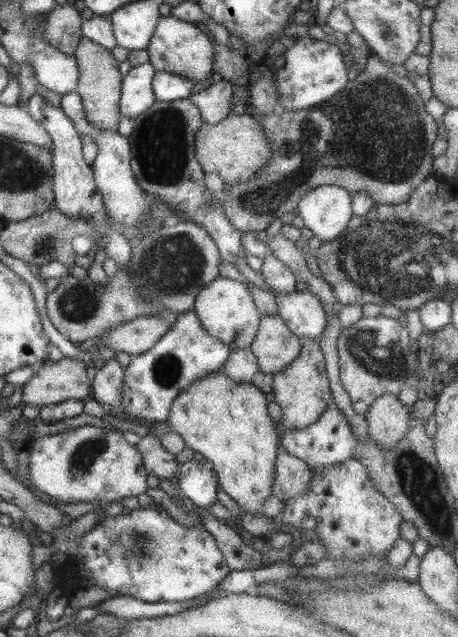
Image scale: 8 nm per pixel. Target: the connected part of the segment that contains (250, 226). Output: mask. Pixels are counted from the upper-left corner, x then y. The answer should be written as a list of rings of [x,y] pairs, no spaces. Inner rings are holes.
[[[368,57],[365,66],[351,73],[348,83],[334,97],[319,103],[317,108],[280,110],[279,113],[275,111],[260,117],[250,105],[250,93],[244,105],[245,111],[261,124],[270,143],[269,159],[247,183],[224,185],[223,191],[212,194],[226,220],[240,233],[266,230],[274,219],[294,212],[304,193],[316,187],[334,185],[344,189],[351,197],[364,192],[373,203],[395,206],[405,202],[416,187],[432,177],[431,144],[439,134],[434,119],[423,109],[424,102],[416,93],[411,80],[399,77],[378,58]]]

